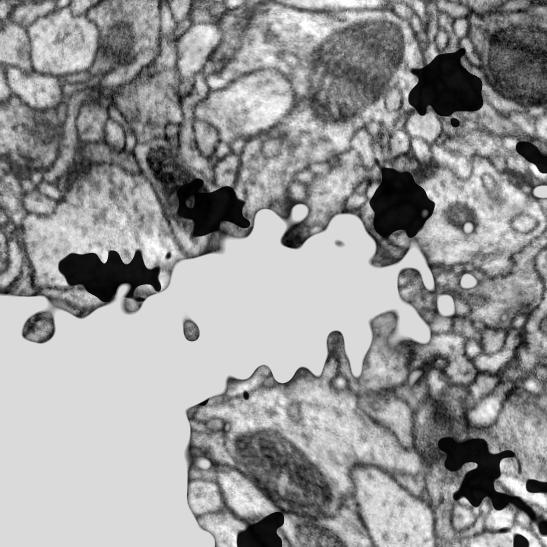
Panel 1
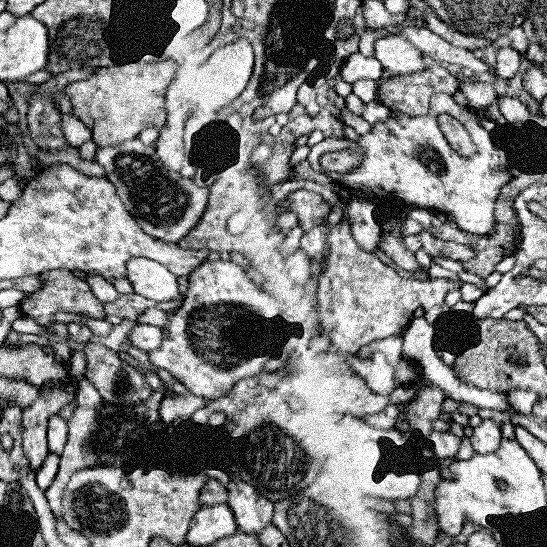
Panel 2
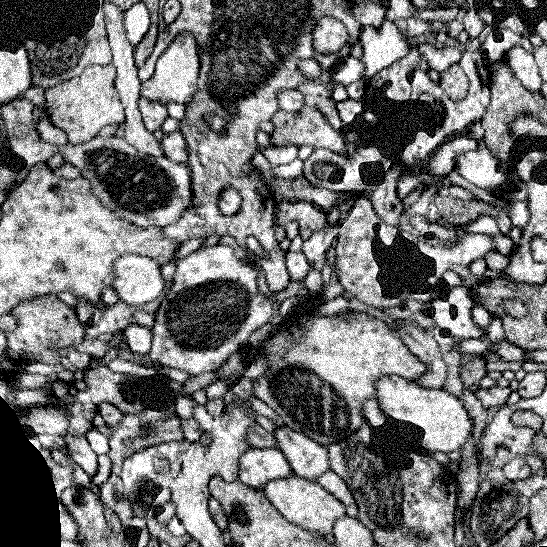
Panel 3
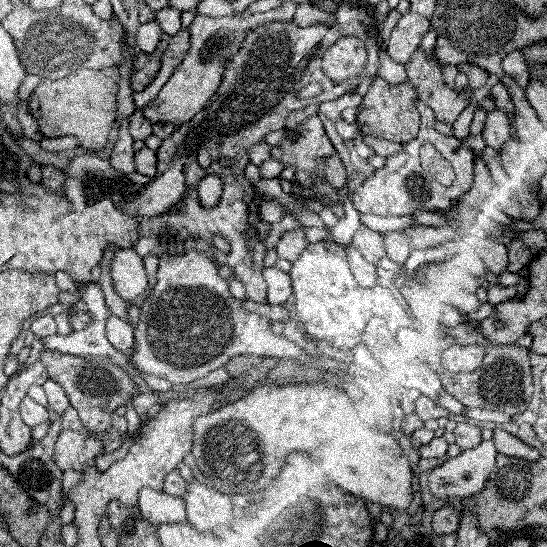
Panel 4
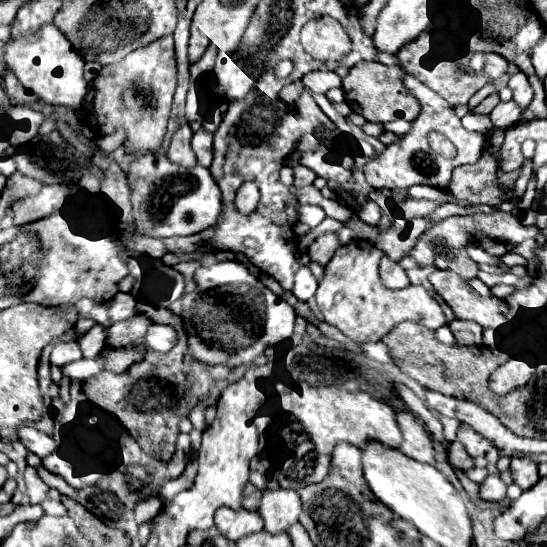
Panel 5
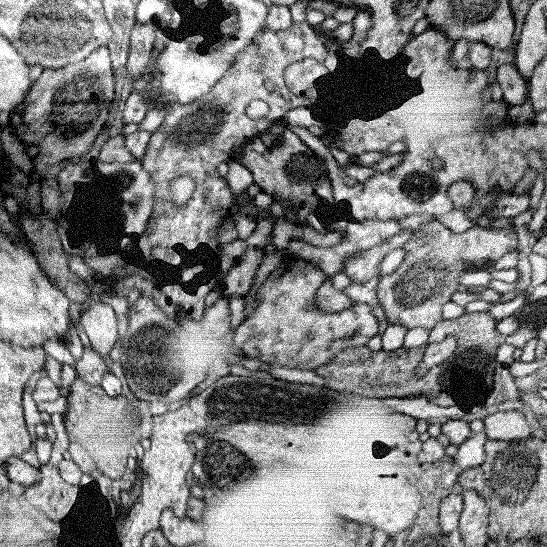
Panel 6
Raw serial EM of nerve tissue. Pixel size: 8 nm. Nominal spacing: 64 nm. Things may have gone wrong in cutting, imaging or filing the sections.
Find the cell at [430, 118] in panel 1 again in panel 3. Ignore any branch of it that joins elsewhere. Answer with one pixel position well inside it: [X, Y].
[351, 71]

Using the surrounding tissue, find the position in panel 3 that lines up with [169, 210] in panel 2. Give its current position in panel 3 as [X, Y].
[154, 195]

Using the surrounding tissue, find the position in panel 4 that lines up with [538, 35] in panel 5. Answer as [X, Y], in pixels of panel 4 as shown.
[519, 46]

